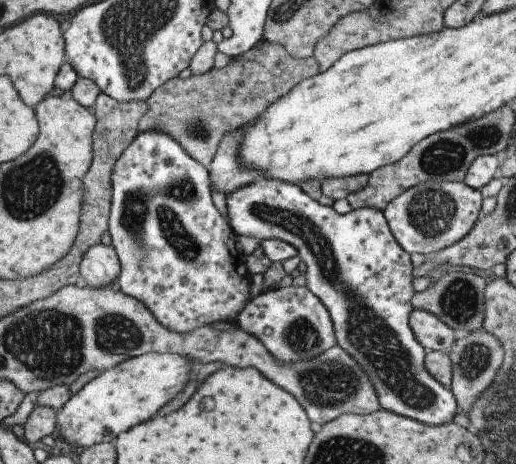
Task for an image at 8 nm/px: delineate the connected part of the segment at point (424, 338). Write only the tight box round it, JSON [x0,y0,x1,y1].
[409,309,458,355]

